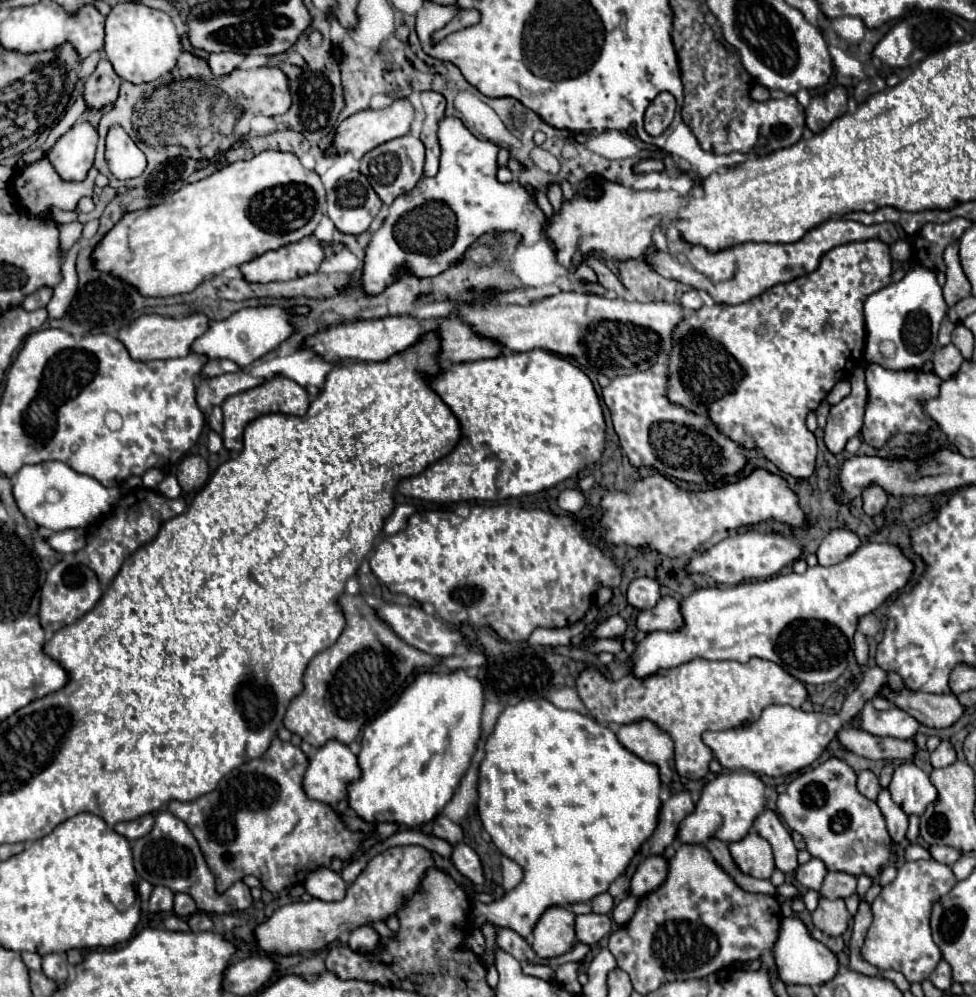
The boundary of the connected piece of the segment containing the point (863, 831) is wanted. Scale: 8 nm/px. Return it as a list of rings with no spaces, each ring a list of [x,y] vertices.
[[[828,759],[796,777],[786,793],[778,795],[776,809],[788,827],[804,837],[810,855],[822,859],[828,871],[846,871],[856,877],[868,873],[876,877],[888,863],[892,839],[884,815],[874,801],[858,793],[856,773],[842,759]]]

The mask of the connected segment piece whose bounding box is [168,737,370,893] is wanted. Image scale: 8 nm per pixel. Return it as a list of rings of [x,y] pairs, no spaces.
[[[274,737],[268,751],[262,757],[250,759],[244,765],[236,767],[230,775],[226,775],[218,783],[218,787],[212,793],[206,793],[194,801],[168,803],[168,811],[178,819],[182,819],[198,839],[202,853],[206,857],[206,863],[218,879],[218,891],[228,889],[244,875],[258,877],[262,887],[272,893],[290,889],[294,885],[304,883],[310,871],[318,867],[330,867],[334,857],[342,861],[350,861],[352,855],[358,851],[358,847],[366,839],[370,839],[370,835],[364,831],[350,831],[342,821],[342,813],[348,811],[348,803],[330,807],[330,805],[312,801],[304,793],[302,781],[304,781],[306,769],[308,769],[308,757],[302,753],[302,749]]]

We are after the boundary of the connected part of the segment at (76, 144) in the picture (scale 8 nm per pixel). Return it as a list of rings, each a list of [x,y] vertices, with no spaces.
[[[78,121],[58,143],[46,153],[56,171],[66,181],[82,181],[94,165],[98,133],[88,121]]]

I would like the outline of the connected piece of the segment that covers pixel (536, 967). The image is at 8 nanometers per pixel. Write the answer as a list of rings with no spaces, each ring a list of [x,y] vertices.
[[[524,963],[522,971],[526,975],[532,975],[532,977],[538,977],[544,981],[554,981],[554,969],[550,965],[544,965],[544,963]]]

